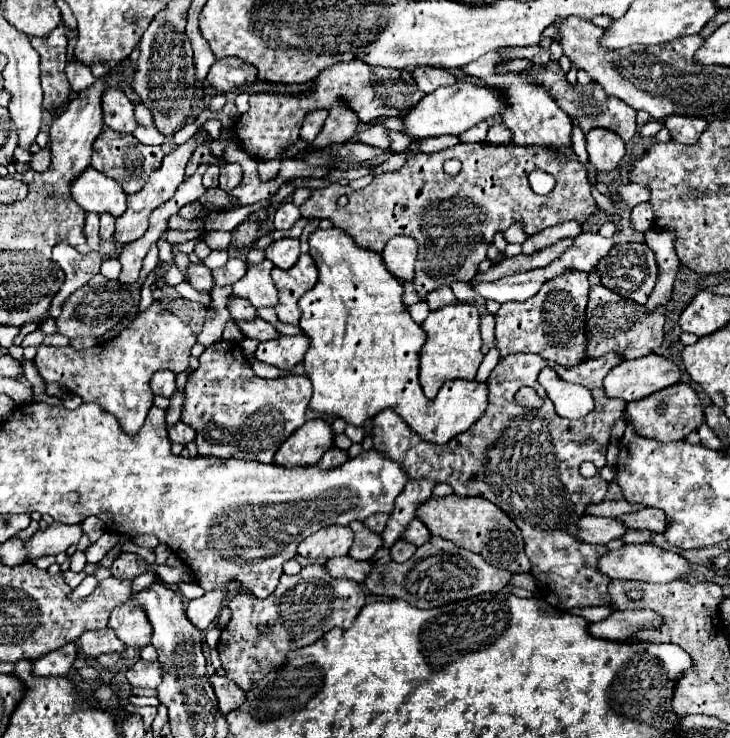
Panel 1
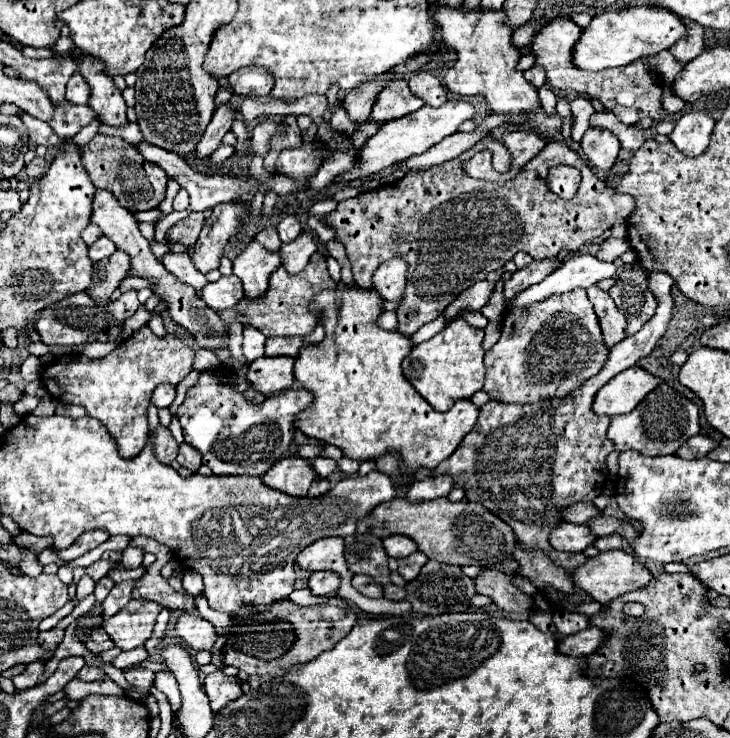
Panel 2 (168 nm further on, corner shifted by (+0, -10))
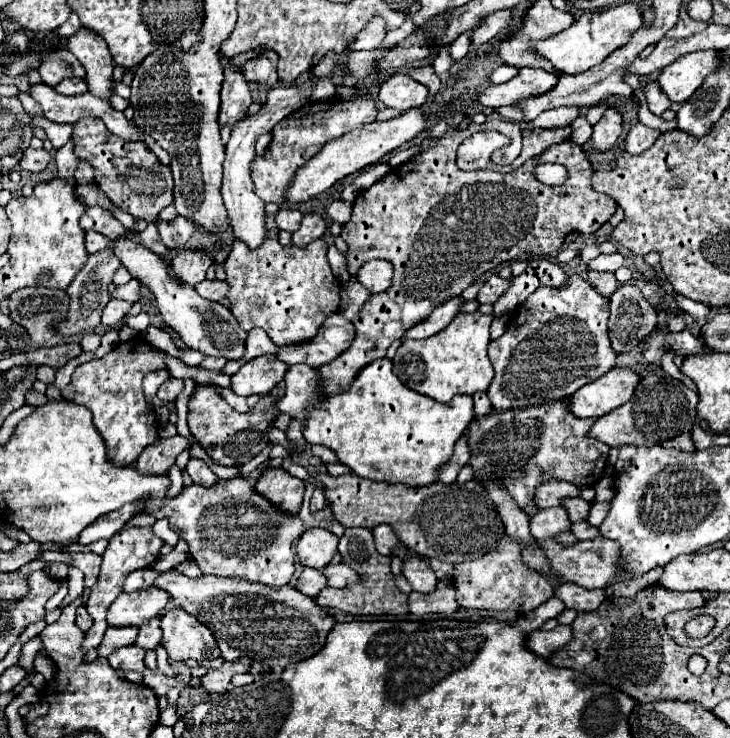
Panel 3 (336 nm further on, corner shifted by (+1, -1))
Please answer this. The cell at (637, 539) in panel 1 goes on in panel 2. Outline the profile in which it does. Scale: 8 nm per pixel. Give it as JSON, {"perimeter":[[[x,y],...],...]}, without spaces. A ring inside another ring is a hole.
{"perimeter":[[[610,534],[610,536],[598,538],[594,546],[596,546],[598,550],[606,552],[606,550],[620,550],[620,548],[624,548],[624,544],[626,544],[626,538],[624,538],[624,536],[620,536],[620,534]]]}

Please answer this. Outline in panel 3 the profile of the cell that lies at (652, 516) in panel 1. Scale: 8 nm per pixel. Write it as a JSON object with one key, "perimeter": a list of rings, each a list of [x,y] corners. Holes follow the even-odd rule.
{"perimeter":[[[567,497],[567,499],[563,499],[563,507],[565,507],[565,511],[567,511],[571,523],[587,521],[587,515],[589,515],[589,503],[583,501],[581,497]]]}

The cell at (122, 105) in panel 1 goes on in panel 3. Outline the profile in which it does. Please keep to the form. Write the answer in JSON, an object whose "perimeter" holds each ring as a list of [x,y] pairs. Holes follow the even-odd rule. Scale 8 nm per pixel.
{"perimeter":[[[79,27],[77,33],[73,33],[67,39],[67,49],[81,61],[81,65],[87,71],[87,85],[91,95],[109,99],[113,95],[113,59],[107,51],[107,45],[103,37],[87,27]]]}

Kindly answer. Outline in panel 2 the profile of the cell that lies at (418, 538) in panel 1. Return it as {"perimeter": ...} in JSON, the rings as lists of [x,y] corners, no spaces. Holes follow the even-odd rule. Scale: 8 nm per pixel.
{"perimeter":[[[388,536],[384,540],[384,548],[386,548],[388,556],[392,556],[392,558],[406,558],[418,550],[416,542],[408,536]]]}

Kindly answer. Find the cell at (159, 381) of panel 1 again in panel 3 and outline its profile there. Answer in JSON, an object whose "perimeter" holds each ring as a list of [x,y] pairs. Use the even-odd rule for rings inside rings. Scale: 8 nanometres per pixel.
{"perimeter":[[[169,379],[169,381],[165,381],[165,383],[159,387],[157,397],[159,397],[161,401],[177,401],[179,393],[183,391],[183,387],[185,387],[185,383],[183,383],[181,379]]]}

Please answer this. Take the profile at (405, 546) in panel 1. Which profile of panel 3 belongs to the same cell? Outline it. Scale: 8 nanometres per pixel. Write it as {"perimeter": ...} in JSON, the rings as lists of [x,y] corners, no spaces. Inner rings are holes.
{"perimeter":[[[405,559],[403,575],[411,583],[413,591],[433,593],[437,589],[437,577],[425,559]]]}

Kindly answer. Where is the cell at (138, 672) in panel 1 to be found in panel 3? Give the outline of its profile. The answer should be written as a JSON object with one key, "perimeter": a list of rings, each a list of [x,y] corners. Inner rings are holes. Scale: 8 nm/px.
{"perimeter":[[[131,645],[131,647],[121,647],[121,649],[113,651],[109,655],[109,663],[115,669],[143,673],[143,669],[145,669],[143,657],[145,657],[145,651],[141,647],[137,647],[137,645]]]}

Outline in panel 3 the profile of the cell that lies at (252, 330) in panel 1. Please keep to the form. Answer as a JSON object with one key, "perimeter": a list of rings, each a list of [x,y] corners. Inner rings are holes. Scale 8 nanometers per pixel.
{"perimeter":[[[335,313],[319,327],[311,343],[305,343],[303,347],[289,347],[287,351],[279,347],[279,359],[287,365],[307,363],[309,367],[321,367],[339,357],[351,345],[353,339],[355,339],[353,323],[345,319],[341,313]]]}

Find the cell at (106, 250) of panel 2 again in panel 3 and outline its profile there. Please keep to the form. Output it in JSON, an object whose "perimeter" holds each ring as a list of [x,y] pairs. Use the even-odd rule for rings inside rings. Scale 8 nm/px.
{"perimeter":[[[87,231],[87,235],[85,235],[85,247],[87,247],[89,253],[101,251],[101,249],[105,249],[107,245],[109,245],[109,239],[107,239],[107,237],[99,235],[97,231]]]}

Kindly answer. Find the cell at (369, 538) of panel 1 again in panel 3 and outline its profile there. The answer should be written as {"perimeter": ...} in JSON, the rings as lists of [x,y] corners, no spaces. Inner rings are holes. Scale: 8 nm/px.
{"perimeter":[[[347,529],[339,541],[341,561],[361,575],[361,581],[345,589],[323,589],[315,599],[321,607],[335,607],[351,615],[407,615],[407,595],[395,585],[395,575],[391,573],[391,557],[383,557],[375,549],[373,533],[369,529]]]}

